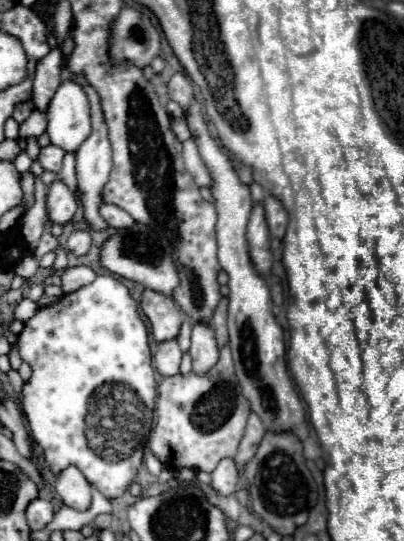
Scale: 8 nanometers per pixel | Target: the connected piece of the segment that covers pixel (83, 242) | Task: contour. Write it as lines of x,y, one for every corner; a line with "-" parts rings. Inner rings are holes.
87,230
73,232
67,240
67,250
73,252
75,256
85,256
89,252
89,246
91,246
91,236

